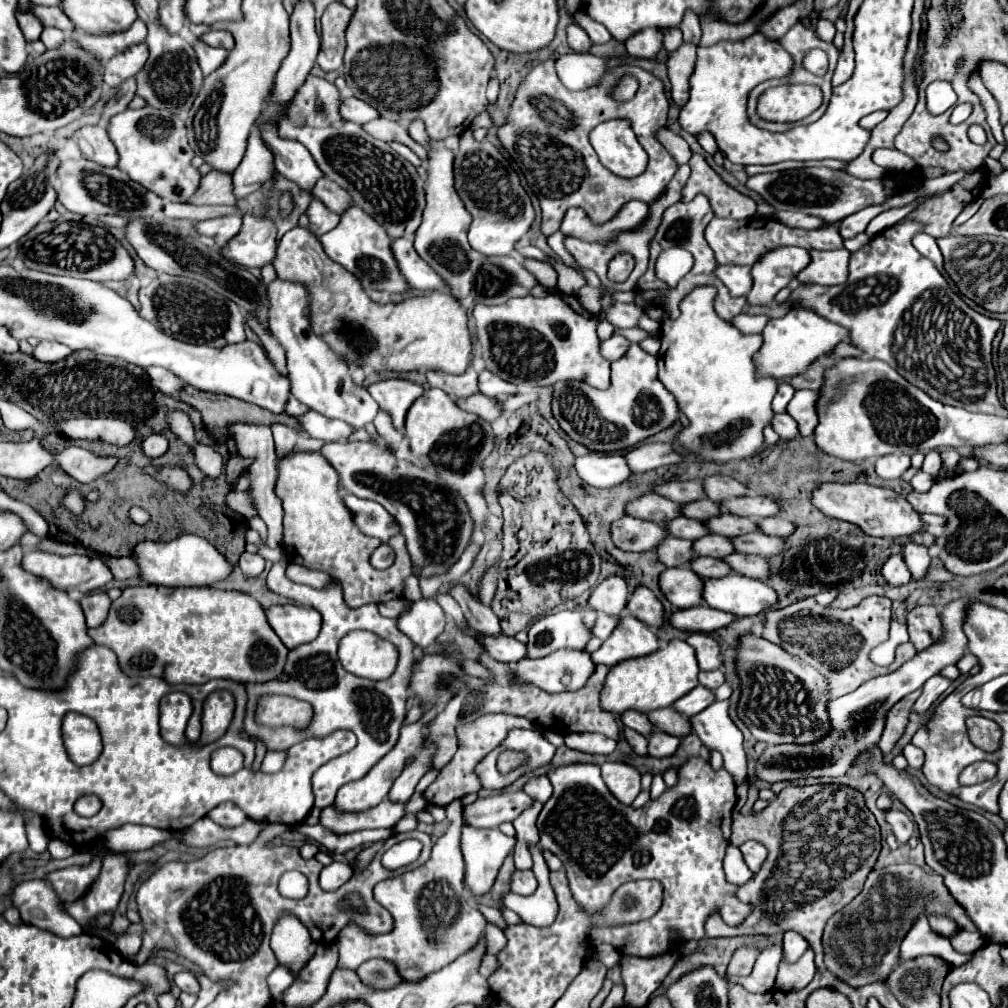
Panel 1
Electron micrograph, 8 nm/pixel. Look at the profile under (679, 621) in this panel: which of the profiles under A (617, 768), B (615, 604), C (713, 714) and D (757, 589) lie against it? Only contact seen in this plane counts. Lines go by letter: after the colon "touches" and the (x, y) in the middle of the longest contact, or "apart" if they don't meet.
A: apart
B: apart
C: apart
D: touches (722, 610)

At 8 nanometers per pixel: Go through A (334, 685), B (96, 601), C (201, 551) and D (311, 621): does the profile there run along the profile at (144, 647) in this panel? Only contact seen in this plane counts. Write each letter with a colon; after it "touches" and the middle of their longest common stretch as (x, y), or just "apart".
A: touches (275, 678)
B: touches (105, 618)
C: touches (182, 586)
D: touches (274, 631)

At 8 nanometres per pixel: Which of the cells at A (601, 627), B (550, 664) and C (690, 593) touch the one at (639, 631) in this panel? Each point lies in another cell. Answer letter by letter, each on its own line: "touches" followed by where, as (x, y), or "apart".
A: touches (614, 629)
B: touches (592, 659)
C: apart

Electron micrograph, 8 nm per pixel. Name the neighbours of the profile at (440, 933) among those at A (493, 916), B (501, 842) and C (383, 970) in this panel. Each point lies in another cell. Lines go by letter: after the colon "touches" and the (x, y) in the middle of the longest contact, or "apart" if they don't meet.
A: touches (481, 913)
B: touches (463, 860)
C: touches (387, 961)

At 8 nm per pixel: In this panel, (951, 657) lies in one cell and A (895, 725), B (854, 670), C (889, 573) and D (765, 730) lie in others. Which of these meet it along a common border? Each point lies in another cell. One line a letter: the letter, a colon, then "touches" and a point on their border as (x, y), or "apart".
A: touches (889, 709)
B: touches (874, 677)
C: apart
D: touches (811, 743)

